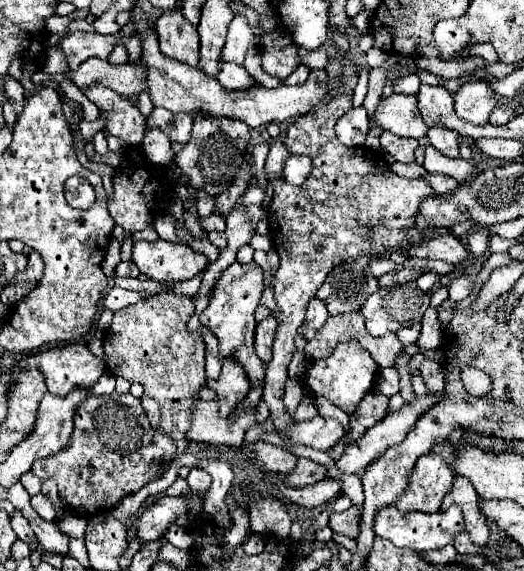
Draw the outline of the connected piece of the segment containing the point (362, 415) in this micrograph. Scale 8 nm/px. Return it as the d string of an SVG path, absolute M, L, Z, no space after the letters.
M370 392L366 394L366 400L362 400L362 404L358 406L358 412L354 412L354 416L350 416L350 434L344 436L340 440L340 444L336 444L336 448L332 448L328 454L332 456L332 460L336 460L342 454L342 444L346 444L346 440L356 440L358 436L362 436L362 432L366 432L366 428L378 424L384 416L386 416L386 408L388 408L388 398L382 396L380 392Z

